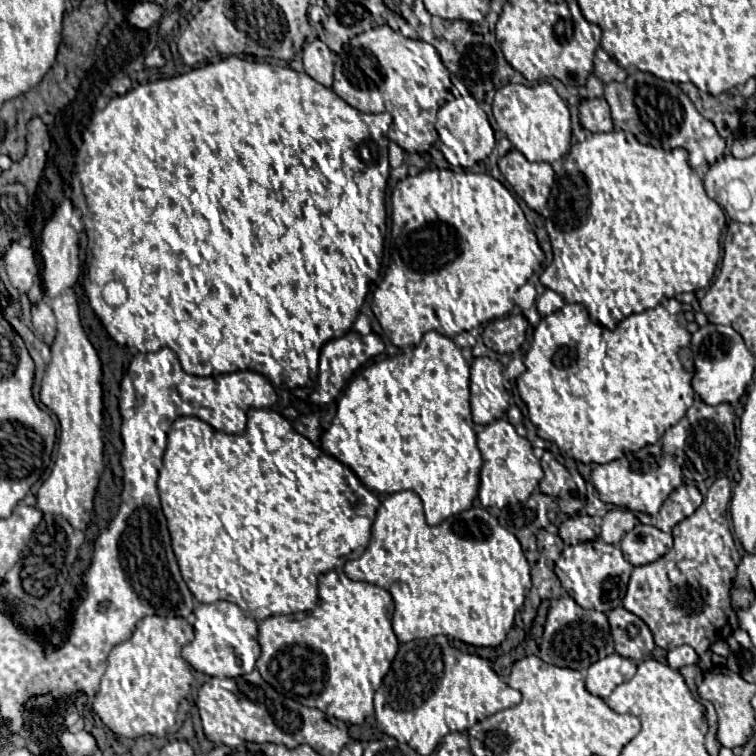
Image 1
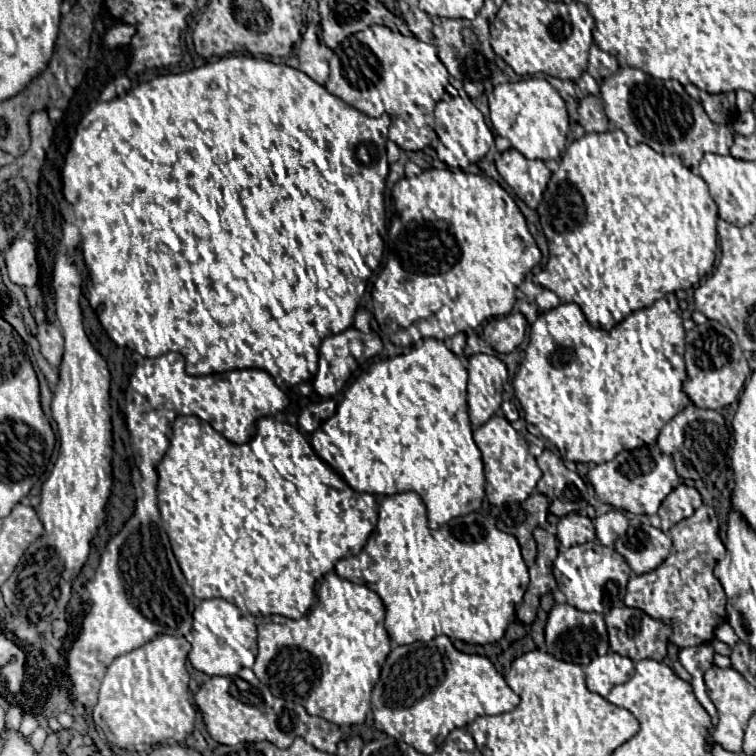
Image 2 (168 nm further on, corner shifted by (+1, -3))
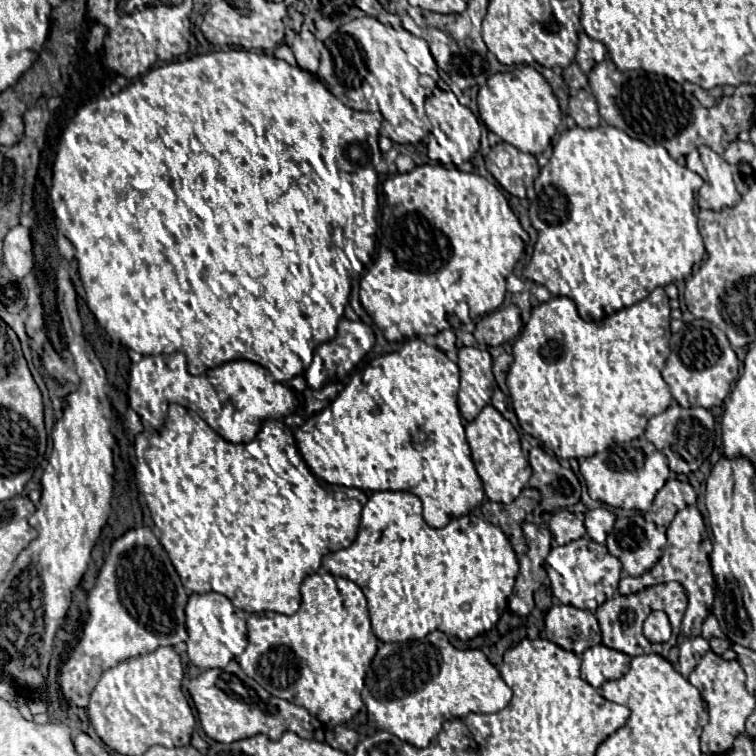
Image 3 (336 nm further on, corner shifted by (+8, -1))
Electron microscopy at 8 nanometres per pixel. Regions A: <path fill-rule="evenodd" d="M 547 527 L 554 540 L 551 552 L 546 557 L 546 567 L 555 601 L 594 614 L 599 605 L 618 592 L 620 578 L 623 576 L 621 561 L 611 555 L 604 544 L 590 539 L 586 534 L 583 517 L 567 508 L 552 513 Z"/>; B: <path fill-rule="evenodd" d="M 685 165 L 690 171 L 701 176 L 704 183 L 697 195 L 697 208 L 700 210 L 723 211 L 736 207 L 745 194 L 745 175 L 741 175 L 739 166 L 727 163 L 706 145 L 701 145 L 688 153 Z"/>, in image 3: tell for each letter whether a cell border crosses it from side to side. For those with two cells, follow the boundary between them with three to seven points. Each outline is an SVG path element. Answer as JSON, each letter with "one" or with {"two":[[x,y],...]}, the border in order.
{"A":{"two":[[586,535],[562,545],[554,544]]},"B":"one"}

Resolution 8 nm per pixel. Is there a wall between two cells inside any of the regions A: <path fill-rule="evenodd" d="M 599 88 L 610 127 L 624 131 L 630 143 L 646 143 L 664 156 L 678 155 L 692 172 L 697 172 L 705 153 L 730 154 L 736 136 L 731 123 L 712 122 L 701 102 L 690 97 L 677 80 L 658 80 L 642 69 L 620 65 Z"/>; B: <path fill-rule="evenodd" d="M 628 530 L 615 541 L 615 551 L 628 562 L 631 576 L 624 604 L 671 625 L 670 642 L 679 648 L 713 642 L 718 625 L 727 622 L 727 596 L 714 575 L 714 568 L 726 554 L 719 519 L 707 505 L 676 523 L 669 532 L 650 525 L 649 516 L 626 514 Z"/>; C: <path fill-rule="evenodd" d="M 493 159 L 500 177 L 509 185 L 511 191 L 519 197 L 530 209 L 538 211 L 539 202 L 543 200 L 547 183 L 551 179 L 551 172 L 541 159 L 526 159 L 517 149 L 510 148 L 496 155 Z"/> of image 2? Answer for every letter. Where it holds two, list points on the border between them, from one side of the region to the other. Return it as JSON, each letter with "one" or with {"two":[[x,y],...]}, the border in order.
{"A":"one","B":{"two":[[668,533],[672,546],[663,561],[652,570],[642,574],[632,573]]},"C":"one"}

